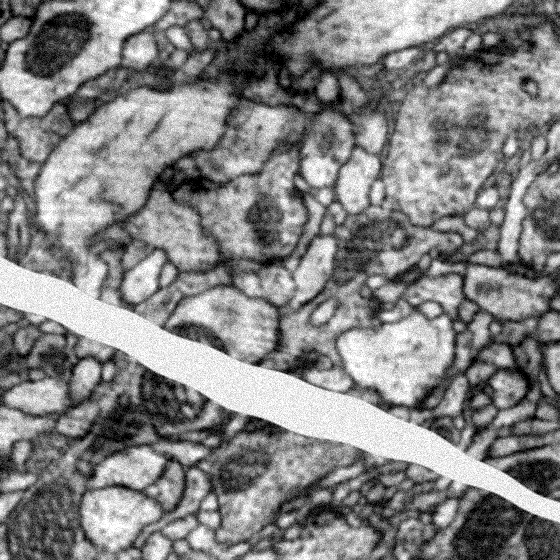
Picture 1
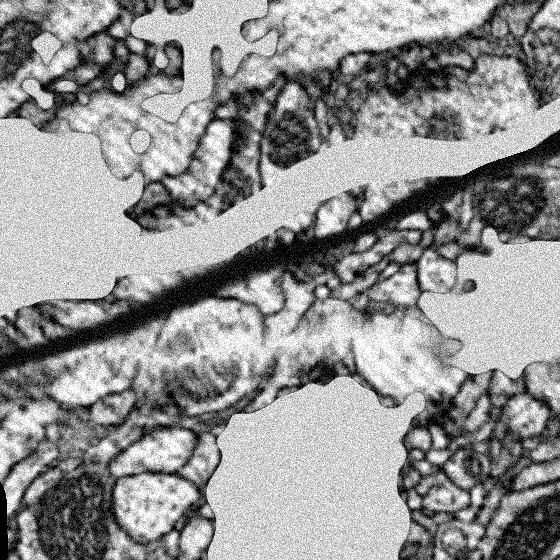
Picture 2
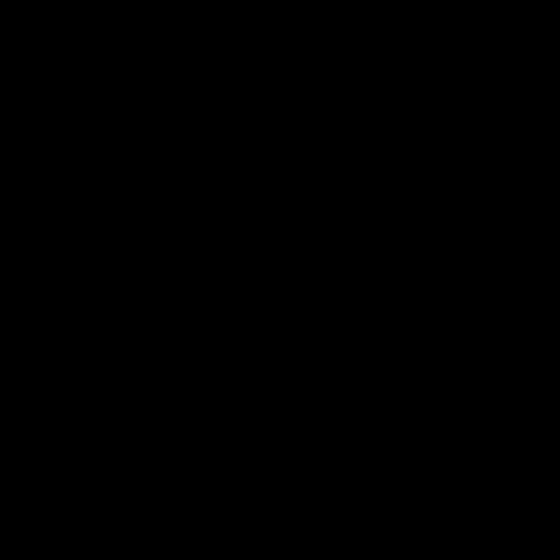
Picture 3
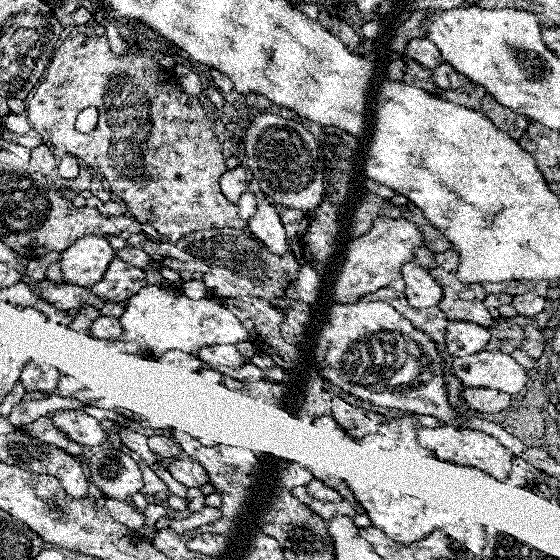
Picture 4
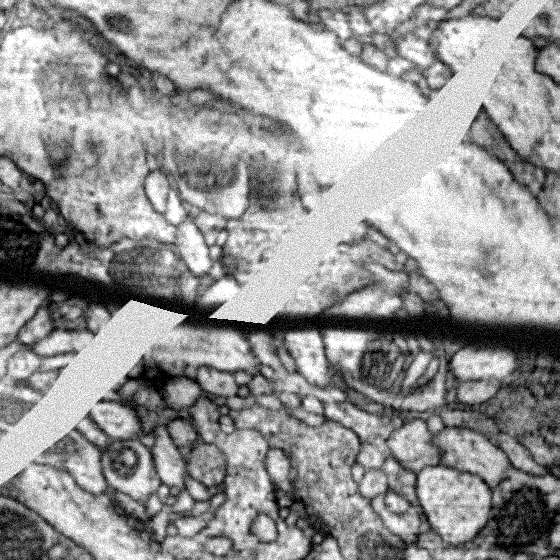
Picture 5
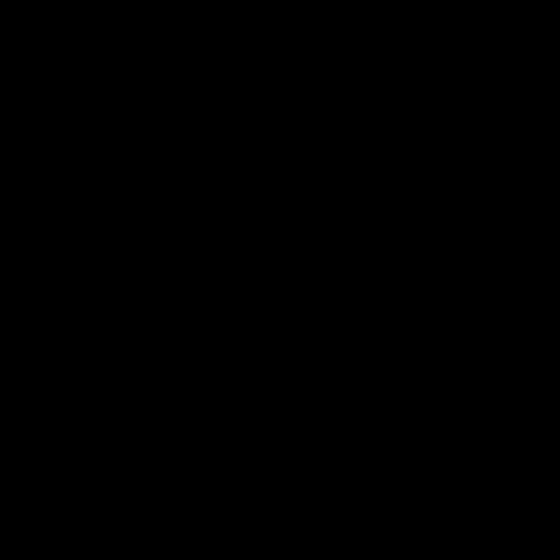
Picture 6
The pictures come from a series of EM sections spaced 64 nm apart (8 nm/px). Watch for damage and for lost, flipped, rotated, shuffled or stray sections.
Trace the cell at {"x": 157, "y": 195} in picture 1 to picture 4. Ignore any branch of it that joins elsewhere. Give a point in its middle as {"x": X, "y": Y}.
{"x": 367, "y": 264}

